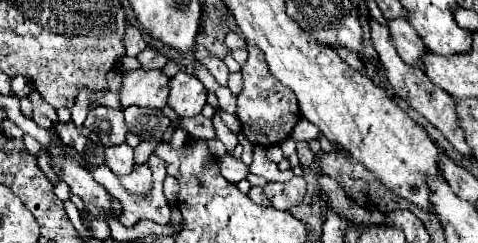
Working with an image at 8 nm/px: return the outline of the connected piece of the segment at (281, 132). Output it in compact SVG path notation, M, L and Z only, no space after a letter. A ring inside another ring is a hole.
M248 46L248 60L242 66L244 90L238 94L238 118L242 124L244 136L254 146L274 146L290 136L294 124L300 120L300 110L294 98L294 92L282 86L270 72L264 60L264 54L256 46Z

